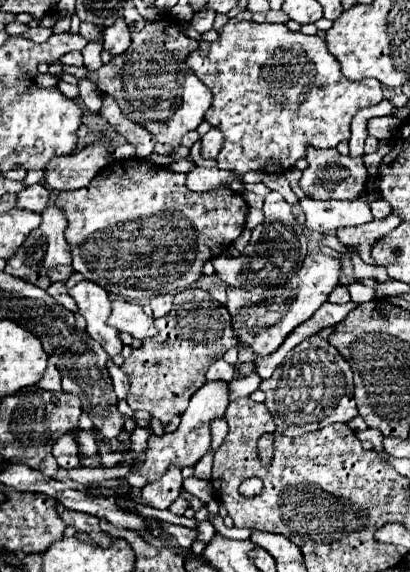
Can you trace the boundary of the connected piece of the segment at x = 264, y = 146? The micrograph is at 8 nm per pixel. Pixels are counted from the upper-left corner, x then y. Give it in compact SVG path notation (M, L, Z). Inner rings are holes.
M236 18L228 20L220 30L218 40L200 42L198 50L188 54L186 64L214 96L204 120L224 134L222 150L216 156L218 168L236 174L252 170L280 174L290 170L296 160L306 158L308 146L336 148L338 142L350 138L352 116L360 108L382 102L382 84L378 80L348 80L340 70L340 62L328 52L324 38L290 32L284 24L258 24Z

